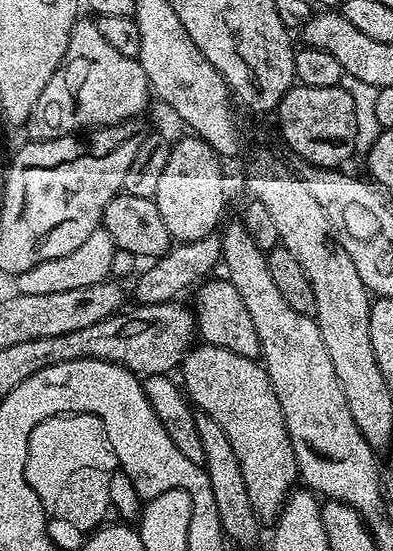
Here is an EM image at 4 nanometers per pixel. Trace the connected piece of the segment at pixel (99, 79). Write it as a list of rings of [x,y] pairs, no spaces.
[[[82,16],[72,28],[62,63],[56,68],[52,80],[48,80],[44,92],[40,92],[40,100],[36,100],[36,108],[32,108],[24,124],[25,137],[43,142],[82,132],[78,130],[85,126],[115,126],[117,122],[128,122],[142,116],[149,102],[152,102],[152,91],[137,58],[116,52],[116,48],[100,36],[97,21]]]

